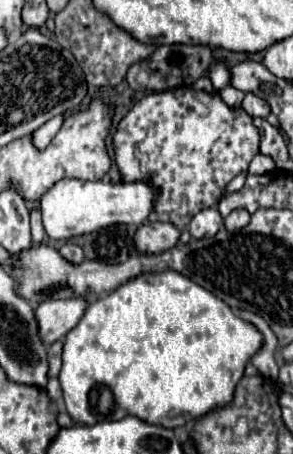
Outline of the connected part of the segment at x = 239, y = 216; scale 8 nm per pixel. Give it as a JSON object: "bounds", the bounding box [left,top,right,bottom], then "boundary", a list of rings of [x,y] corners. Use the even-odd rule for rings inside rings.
{"bounds":[225,209,251,231],"boundary":[[[235,209],[235,211],[231,211],[231,213],[225,217],[225,227],[227,227],[229,231],[241,229],[241,227],[245,227],[245,225],[249,223],[249,219],[251,219],[251,215],[249,215],[245,209]]]}

